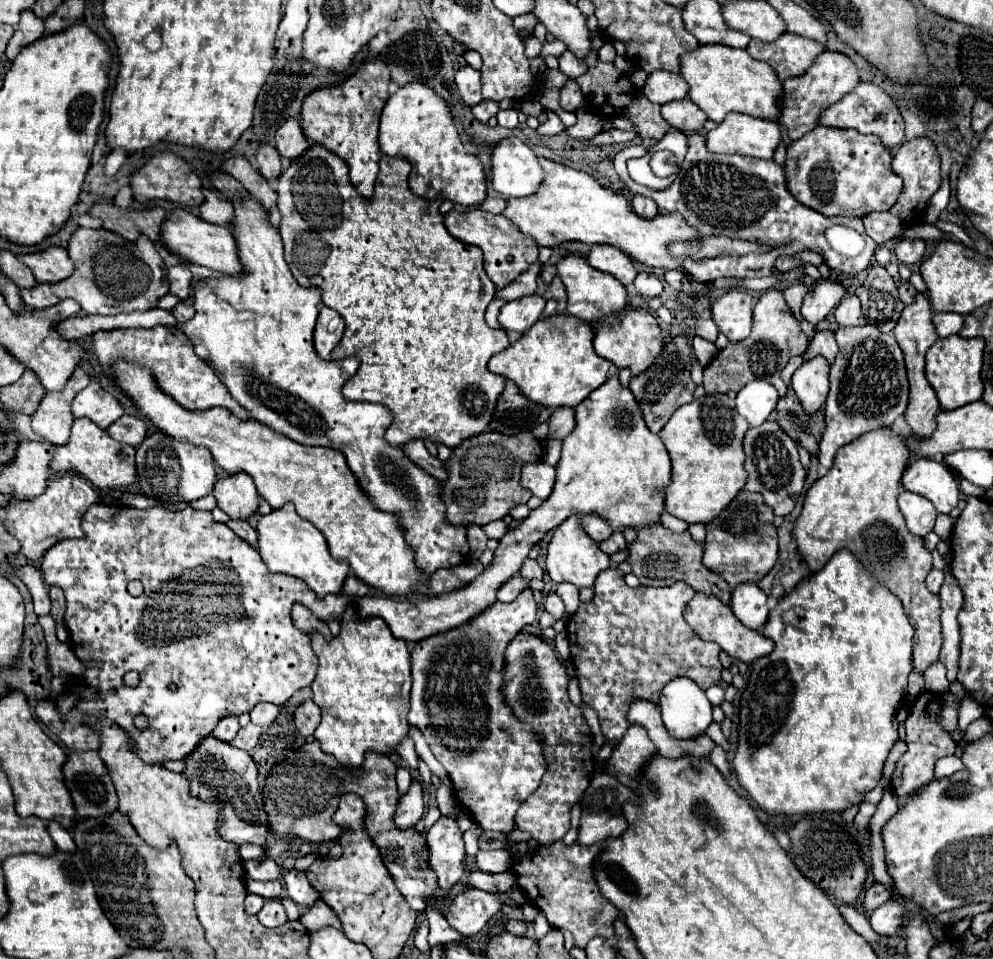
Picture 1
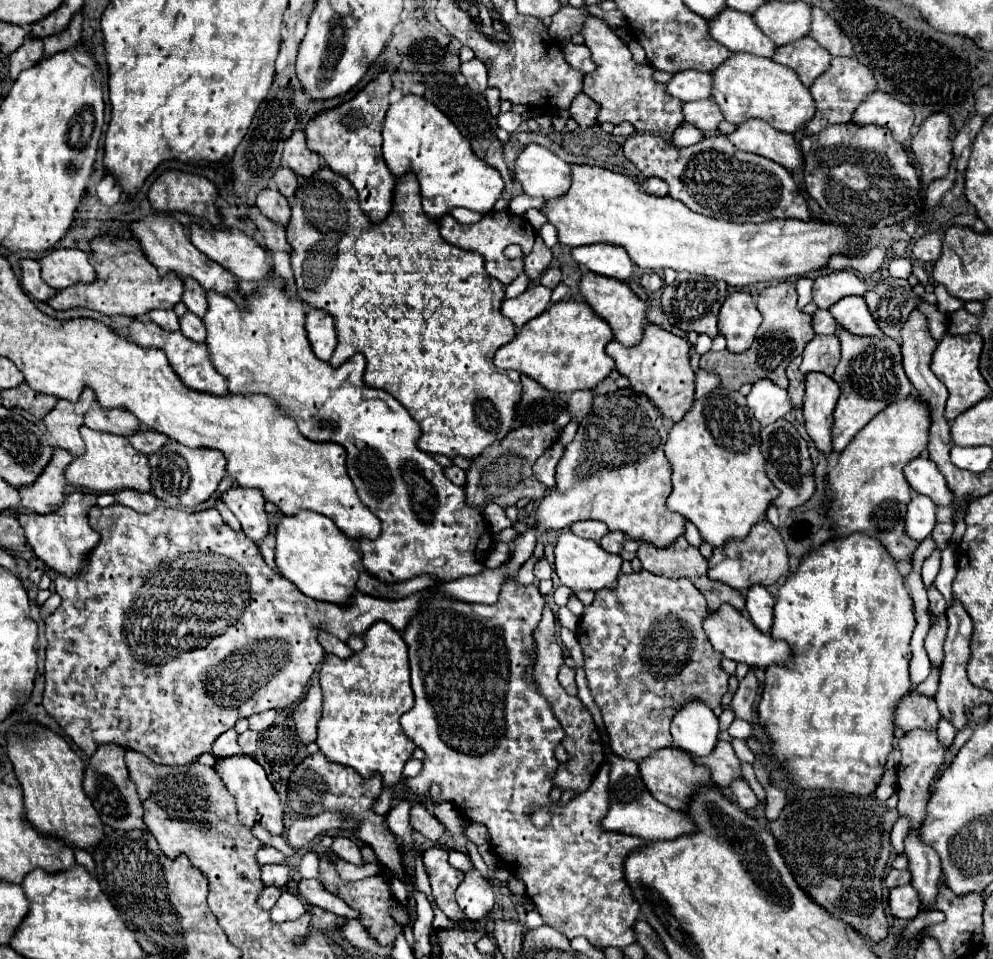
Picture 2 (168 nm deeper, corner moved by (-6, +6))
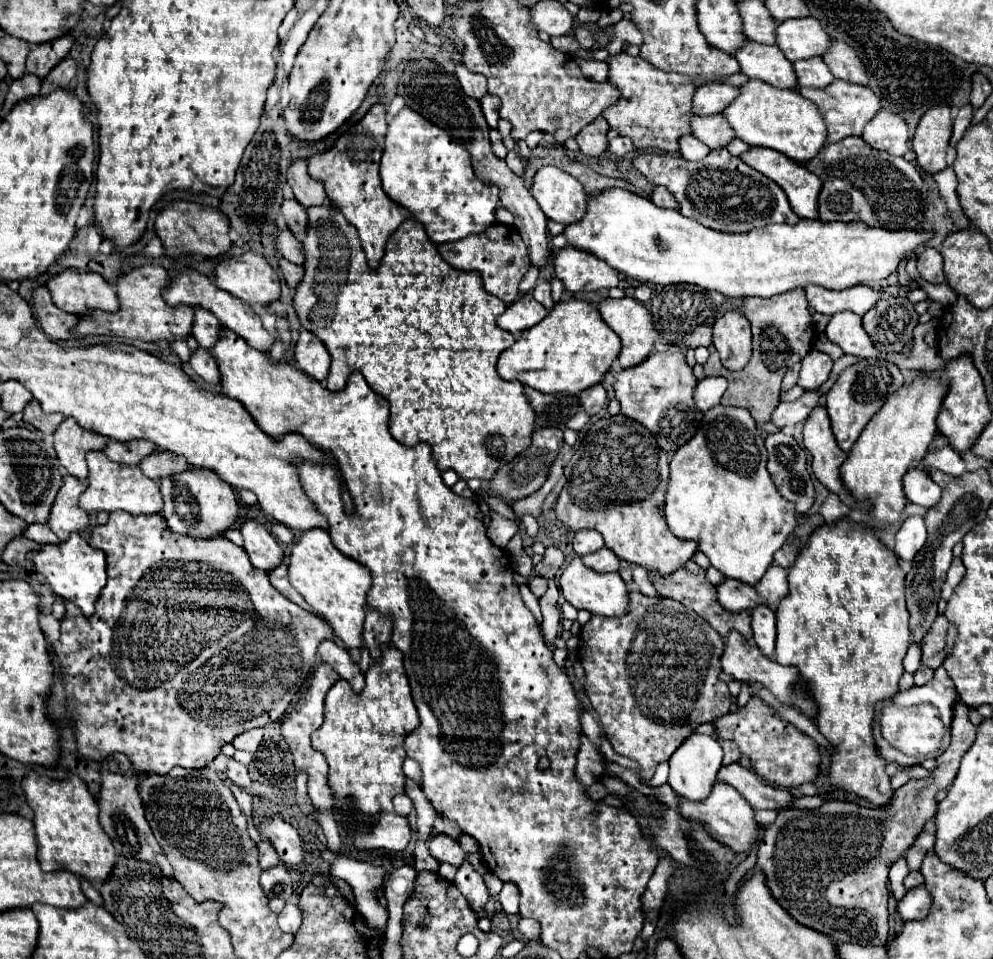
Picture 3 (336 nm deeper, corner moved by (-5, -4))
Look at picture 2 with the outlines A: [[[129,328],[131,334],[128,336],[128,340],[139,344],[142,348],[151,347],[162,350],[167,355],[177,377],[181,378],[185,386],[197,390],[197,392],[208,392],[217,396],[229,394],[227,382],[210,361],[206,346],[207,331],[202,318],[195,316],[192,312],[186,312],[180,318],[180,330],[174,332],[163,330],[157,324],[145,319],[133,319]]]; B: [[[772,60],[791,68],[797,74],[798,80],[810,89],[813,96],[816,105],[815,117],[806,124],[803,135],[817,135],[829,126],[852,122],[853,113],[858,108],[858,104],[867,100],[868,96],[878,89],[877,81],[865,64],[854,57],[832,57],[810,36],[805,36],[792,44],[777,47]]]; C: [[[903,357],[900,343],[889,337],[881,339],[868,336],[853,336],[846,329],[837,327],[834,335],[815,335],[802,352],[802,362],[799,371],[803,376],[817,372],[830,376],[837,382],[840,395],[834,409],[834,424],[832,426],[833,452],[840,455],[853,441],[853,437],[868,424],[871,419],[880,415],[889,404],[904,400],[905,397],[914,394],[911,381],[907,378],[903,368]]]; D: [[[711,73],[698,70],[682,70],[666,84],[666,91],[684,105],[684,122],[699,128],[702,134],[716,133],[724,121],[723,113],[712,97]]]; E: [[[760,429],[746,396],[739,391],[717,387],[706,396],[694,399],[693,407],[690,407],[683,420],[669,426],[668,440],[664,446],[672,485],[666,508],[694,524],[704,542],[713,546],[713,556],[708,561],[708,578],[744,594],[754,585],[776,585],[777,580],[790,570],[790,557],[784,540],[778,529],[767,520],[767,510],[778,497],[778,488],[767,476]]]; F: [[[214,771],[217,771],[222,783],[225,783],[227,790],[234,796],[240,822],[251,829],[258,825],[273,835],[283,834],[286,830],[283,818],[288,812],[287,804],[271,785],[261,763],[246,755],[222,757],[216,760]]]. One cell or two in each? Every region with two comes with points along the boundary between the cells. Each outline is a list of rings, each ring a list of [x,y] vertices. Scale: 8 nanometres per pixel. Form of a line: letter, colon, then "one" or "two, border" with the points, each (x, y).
A: two, border (180, 330), (194, 342), (205, 343)
B: two, border (832, 57), (828, 67), (812, 83), (810, 88)
C: two, border (835, 333), (839, 340), (840, 357), (831, 376)
D: two, border (711, 97), (686, 101), (684, 103)
E: two, border (766, 519), (763, 518), (756, 522), (744, 537), (729, 541), (722, 547), (714, 549)
F: one

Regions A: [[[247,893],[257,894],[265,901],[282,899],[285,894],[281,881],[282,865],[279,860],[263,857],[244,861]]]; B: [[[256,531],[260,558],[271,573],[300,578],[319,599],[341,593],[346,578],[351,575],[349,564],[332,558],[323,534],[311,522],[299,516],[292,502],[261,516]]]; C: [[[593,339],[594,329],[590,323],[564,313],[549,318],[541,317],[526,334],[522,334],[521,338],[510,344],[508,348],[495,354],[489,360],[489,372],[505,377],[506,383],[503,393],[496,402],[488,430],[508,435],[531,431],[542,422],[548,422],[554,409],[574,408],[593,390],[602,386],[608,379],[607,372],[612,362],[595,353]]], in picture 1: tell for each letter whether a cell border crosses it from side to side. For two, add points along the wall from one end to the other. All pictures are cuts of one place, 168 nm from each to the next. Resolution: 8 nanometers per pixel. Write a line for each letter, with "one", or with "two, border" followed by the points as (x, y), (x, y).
A: two, border (247, 878), (258, 880), (280, 879)
B: one
C: two, border (506, 380), (509, 379), (531, 401), (538, 402), (552, 410)

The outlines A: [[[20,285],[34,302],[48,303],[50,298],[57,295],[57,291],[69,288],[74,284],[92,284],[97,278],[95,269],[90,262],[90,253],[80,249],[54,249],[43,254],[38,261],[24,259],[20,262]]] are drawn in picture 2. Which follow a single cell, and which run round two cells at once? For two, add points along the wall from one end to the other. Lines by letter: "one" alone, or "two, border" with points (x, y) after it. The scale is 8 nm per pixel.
A: two, border (38, 261), (40, 275), (56, 291)

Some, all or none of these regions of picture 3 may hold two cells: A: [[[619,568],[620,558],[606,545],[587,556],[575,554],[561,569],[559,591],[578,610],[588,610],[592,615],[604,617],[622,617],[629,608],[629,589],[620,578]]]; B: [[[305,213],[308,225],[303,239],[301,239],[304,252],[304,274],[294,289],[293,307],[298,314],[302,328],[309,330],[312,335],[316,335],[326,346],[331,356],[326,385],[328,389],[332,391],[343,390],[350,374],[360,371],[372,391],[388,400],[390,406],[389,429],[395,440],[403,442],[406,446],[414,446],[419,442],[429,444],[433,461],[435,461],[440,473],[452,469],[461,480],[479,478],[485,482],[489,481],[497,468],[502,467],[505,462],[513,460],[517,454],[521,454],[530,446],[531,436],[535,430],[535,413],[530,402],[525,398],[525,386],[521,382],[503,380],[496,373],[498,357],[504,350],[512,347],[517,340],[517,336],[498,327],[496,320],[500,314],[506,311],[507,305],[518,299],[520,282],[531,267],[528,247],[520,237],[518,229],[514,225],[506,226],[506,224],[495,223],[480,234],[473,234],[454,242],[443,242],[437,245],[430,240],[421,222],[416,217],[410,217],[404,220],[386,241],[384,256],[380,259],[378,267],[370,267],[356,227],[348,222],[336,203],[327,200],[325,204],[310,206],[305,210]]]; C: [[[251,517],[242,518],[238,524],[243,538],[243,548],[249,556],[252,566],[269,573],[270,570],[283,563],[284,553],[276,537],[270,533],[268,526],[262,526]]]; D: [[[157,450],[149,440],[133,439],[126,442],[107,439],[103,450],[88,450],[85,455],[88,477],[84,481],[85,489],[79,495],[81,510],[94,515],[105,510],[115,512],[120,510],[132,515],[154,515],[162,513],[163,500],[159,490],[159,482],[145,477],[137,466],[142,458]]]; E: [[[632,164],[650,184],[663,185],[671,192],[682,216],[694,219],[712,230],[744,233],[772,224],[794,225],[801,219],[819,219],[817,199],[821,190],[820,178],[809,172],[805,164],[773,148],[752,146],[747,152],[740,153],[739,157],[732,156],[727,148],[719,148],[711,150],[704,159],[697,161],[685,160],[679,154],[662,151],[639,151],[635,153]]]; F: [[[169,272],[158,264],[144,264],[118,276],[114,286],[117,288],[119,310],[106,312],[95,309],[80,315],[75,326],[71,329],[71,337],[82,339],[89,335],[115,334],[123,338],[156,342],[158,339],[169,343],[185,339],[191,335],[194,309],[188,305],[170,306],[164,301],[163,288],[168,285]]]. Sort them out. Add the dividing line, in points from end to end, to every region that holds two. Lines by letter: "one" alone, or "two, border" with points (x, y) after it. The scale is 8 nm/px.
A: two, border (583, 556), (582, 560), (589, 567), (597, 571), (616, 571)
B: two, border (437, 245), (445, 261), (458, 269), (475, 270), (480, 275), (483, 287), (507, 304)
C: one
D: two, border (101, 450), (114, 461), (136, 465)
E: two, border (739, 156), (744, 162), (775, 181), (784, 192), (791, 208), (801, 218)
F: one

